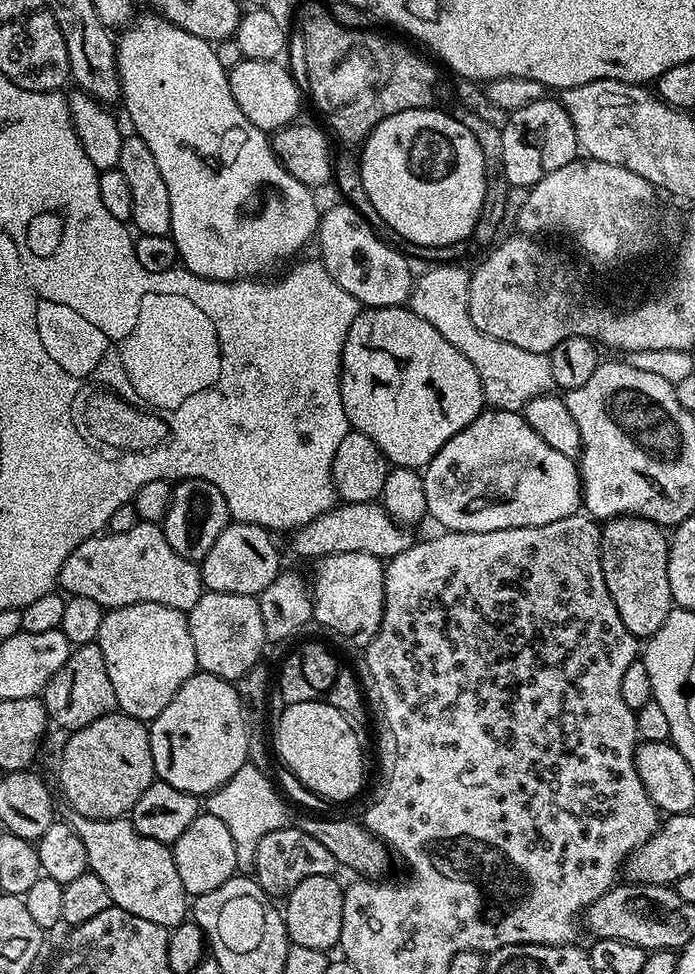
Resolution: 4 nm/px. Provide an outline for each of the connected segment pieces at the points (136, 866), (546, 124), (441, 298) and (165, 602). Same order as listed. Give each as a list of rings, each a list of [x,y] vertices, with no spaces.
[[[73,815],[70,823],[86,845],[88,871],[102,878],[115,907],[169,930],[184,923],[190,912],[190,897],[184,891],[182,878],[178,878],[178,866],[174,866],[169,845],[138,834],[128,818],[95,820]]]
[[[556,98],[532,100],[530,106],[522,106],[517,112],[509,115],[500,133],[504,179],[513,189],[531,188],[533,184],[542,182],[546,174],[554,174],[554,170],[566,166],[578,156],[578,145],[570,114],[566,114],[566,110]]]
[[[438,264],[415,279],[408,306],[434,326],[459,353],[470,359],[482,382],[484,401],[493,409],[523,411],[530,398],[547,395],[554,387],[547,353],[523,350],[510,342],[490,338],[478,330],[469,312],[469,271],[458,264]]]
[[[137,522],[125,532],[97,534],[84,540],[69,554],[66,562],[62,562],[58,584],[61,589],[65,588],[67,591],[65,593],[69,597],[92,598],[104,610],[130,606],[138,602],[158,602],[162,606],[170,606],[185,614],[191,610],[194,602],[198,602],[198,598],[206,590],[200,577],[199,563],[182,558],[182,554],[178,554],[174,546],[166,542],[166,534],[161,525],[143,522]]]

